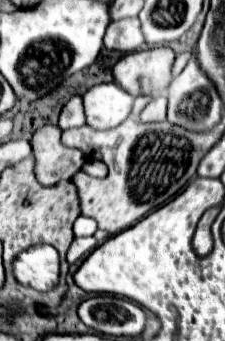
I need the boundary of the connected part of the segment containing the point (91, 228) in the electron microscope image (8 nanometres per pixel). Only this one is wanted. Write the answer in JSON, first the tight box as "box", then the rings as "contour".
{"box":[73,216,97,236],"contour":[[[79,216],[73,224],[75,236],[93,236],[95,230],[97,230],[97,222],[93,222],[91,218],[85,218],[85,216]]]}

